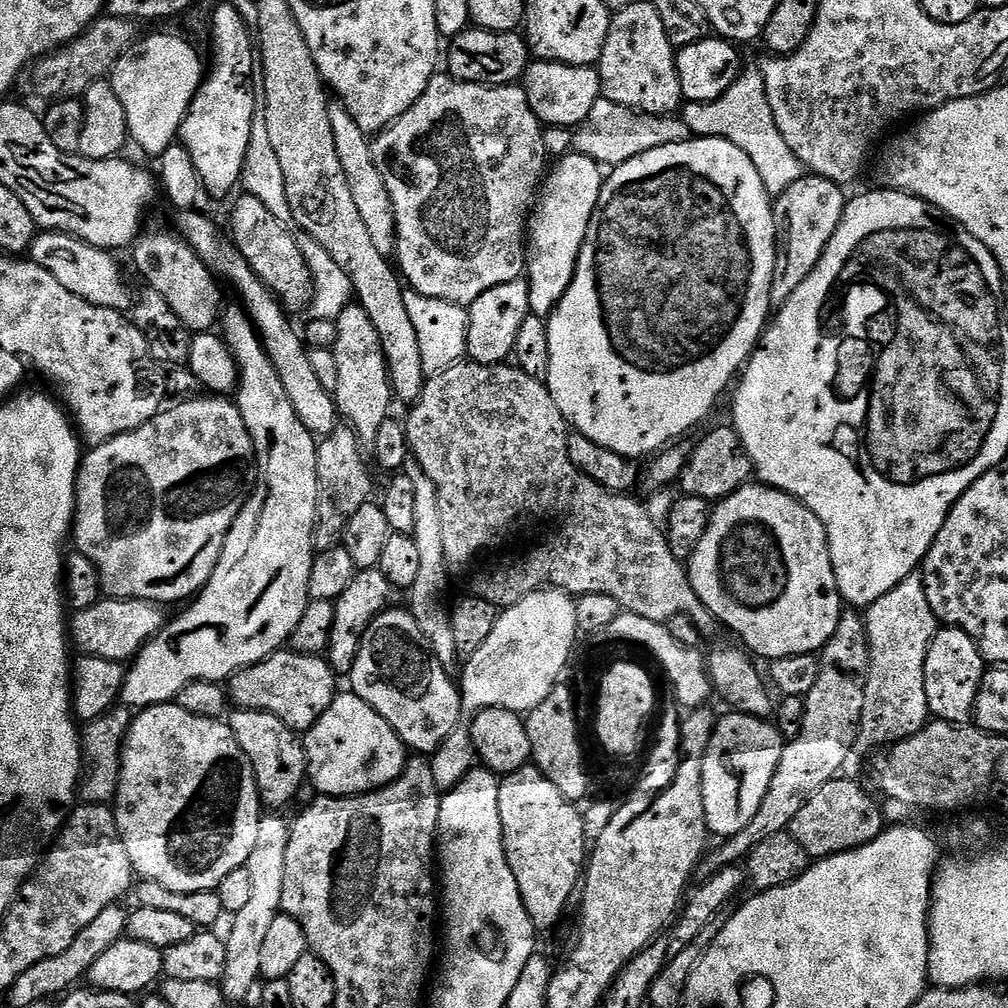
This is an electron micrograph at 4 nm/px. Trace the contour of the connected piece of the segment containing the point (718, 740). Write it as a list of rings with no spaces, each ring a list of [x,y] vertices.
[[[731,711],[721,715],[712,731],[708,749],[702,762],[702,806],[704,820],[713,837],[727,838],[750,826],[766,790],[770,790],[770,778],[778,770],[778,758],[786,743],[775,723],[767,719]]]

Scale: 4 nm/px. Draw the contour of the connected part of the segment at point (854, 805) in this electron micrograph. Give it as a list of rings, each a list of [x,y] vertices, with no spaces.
[[[837,778],[826,782],[802,810],[790,822],[788,831],[791,832],[794,842],[806,850],[809,858],[823,858],[849,852],[855,848],[866,846],[866,842],[874,842],[886,827],[886,821],[881,805],[860,784],[852,780]]]

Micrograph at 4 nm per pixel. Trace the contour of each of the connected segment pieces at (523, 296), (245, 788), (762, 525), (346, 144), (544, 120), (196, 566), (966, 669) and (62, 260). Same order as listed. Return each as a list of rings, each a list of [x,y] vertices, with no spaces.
[[[521,278],[514,282],[506,282],[502,286],[494,286],[479,296],[468,309],[468,350],[467,359],[474,364],[503,364],[514,350],[514,342],[518,338],[518,329],[532,311],[530,306],[530,290],[527,279]]]
[[[173,702],[142,708],[133,715],[132,724],[124,739],[124,753],[120,755],[120,785],[116,791],[114,811],[120,837],[126,846],[126,854],[130,854],[132,870],[137,877],[162,882],[162,886],[175,892],[210,892],[219,889],[222,878],[226,878],[230,870],[238,870],[247,865],[250,854],[254,850],[254,842],[258,842],[262,805],[260,791],[256,785],[256,775],[238,738],[234,738],[231,723],[223,719],[215,720],[202,718],[198,714],[190,714],[190,710],[182,710],[182,706]]]
[[[749,482],[719,501],[712,509],[712,517],[706,526],[706,534],[702,534],[702,542],[698,542],[698,550],[694,550],[686,567],[692,589],[716,615],[717,621],[737,632],[744,639],[745,649],[768,656],[769,661],[783,656],[819,653],[830,634],[834,634],[834,626],[838,626],[842,601],[826,530],[810,509],[777,488]]]
[[[336,102],[330,107],[330,126],[334,130],[334,146],[338,146],[338,159],[342,162],[342,170],[346,170],[346,182],[350,182],[350,194],[354,194],[354,202],[358,206],[358,214],[362,214],[362,222],[366,222],[366,230],[370,230],[370,239],[374,246],[386,254],[396,250],[396,215],[390,202],[390,194],[386,190],[386,182],[372,157],[372,146],[369,133],[364,132],[358,122]]]
[[[533,59],[524,71],[522,87],[526,102],[530,102],[530,110],[534,110],[534,114],[544,126],[575,129],[588,119],[590,110],[594,110],[594,102],[602,98],[600,70],[591,64],[574,66],[553,60]]]
[[[216,394],[203,395],[184,398],[165,407],[164,411],[158,413],[153,420],[138,426],[134,431],[124,432],[121,436],[113,436],[105,444],[95,445],[89,451],[92,453],[89,456],[87,453],[80,461],[80,471],[76,474],[76,514],[70,536],[74,541],[75,551],[86,554],[86,558],[90,558],[90,562],[94,562],[104,592],[109,597],[118,600],[148,600],[157,606],[169,606],[168,604],[176,604],[179,600],[187,601],[189,598],[195,597],[214,574],[214,570],[218,566],[218,558],[222,554],[226,534],[252,494],[258,469],[256,451],[252,445],[250,434],[246,430],[246,422],[242,422],[242,414],[231,399],[221,398]]]
[[[941,627],[930,642],[930,650],[926,650],[926,702],[923,707],[929,713],[932,711],[936,720],[967,725],[976,711],[978,690],[985,671],[985,658],[966,630]]]
[[[41,231],[30,249],[30,259],[35,264],[50,270],[70,294],[78,294],[78,298],[86,298],[94,306],[109,308],[115,312],[127,313],[134,304],[134,292],[128,289],[124,281],[124,272],[115,260],[111,251],[95,248],[84,240],[77,240],[74,236],[67,236],[64,232]]]

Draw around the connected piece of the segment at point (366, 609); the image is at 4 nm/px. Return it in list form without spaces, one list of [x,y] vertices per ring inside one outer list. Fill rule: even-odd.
[[[379,567],[361,568],[356,573],[354,582],[334,601],[336,609],[334,610],[334,630],[330,630],[330,642],[326,659],[337,677],[344,678],[349,675],[356,661],[356,655],[360,649],[362,638],[370,626],[370,622],[378,614],[387,612],[389,608],[397,603],[398,589],[382,574]]]

